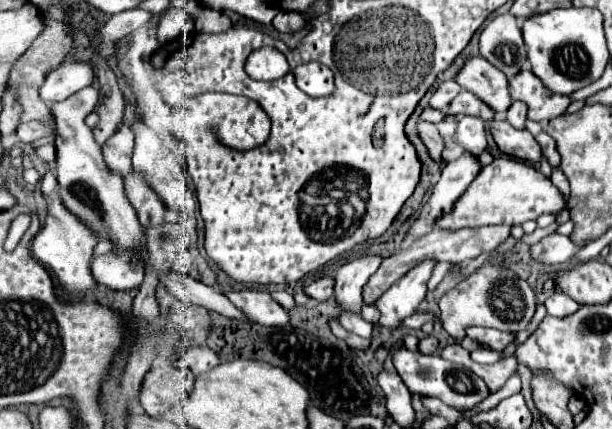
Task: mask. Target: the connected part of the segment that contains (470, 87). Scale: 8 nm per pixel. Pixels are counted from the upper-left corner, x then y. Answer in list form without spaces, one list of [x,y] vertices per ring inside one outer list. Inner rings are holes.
[[[472,56],[458,70],[454,80],[482,102],[486,102],[496,114],[504,114],[512,104],[508,94],[508,78],[482,56]]]

